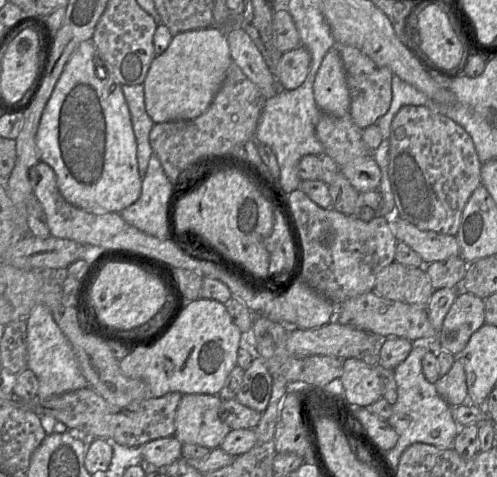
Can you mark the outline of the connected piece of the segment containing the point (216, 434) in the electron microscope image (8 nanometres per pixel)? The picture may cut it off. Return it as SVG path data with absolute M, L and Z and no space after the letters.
M182 394L174 436L182 444L197 444L210 450L220 447L231 430L219 417L221 405L218 395Z

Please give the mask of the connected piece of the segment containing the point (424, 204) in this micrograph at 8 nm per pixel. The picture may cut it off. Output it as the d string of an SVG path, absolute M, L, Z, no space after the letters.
M415 105L401 107L394 116L388 175L397 218L423 231L455 236L469 198L481 185L481 166L471 136L452 119Z

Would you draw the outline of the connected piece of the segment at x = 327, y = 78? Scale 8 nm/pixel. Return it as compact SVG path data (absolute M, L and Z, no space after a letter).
M336 48L325 55L313 84L313 95L322 113L349 116L350 94L341 56Z

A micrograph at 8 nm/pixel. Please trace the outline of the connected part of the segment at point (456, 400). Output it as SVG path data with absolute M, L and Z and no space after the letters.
M455 360L449 372L440 377L434 386L451 407L463 405L468 400L466 374L459 360Z

